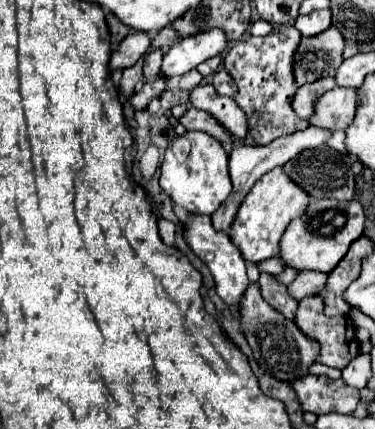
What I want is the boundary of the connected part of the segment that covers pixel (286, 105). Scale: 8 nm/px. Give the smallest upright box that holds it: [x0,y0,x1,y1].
[224,24,308,144]

